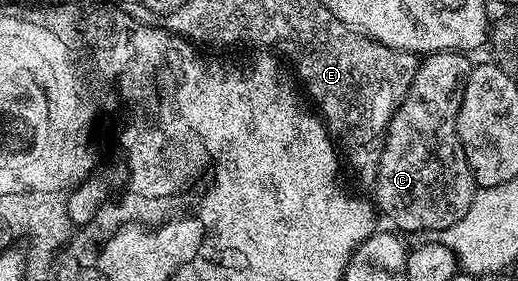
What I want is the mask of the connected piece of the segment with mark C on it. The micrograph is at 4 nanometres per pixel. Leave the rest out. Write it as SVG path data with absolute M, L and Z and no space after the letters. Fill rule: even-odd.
M449 51L426 55L417 67L415 79L408 89L408 96L404 98L388 126L385 149L375 168L377 182L373 200L378 211L384 217L386 215L395 225L392 227L398 231L407 233L446 230L451 224L461 220L474 202L477 185L466 153L463 152L462 142L457 136L457 116L473 67L470 60L466 54Z

